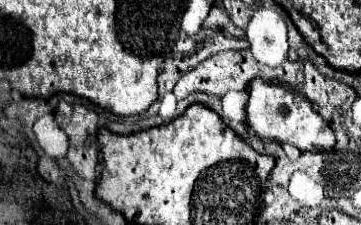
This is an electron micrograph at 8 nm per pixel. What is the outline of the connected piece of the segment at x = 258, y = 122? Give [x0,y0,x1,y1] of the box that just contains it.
[247,79,335,151]

